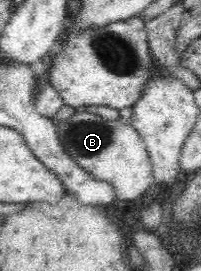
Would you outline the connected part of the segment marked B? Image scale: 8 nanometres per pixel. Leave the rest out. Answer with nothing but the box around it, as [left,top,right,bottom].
[57,112,154,202]

